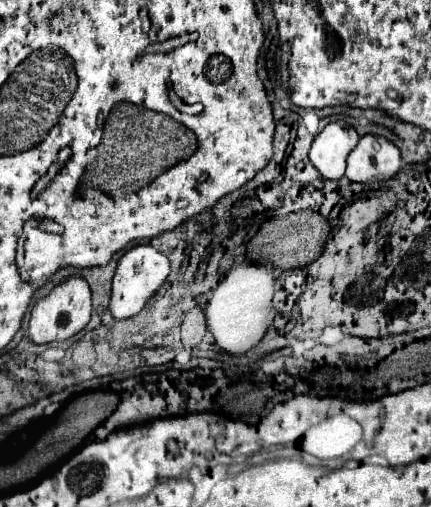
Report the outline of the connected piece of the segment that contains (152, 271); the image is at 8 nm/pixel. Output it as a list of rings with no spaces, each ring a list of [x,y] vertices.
[[[152,245],[146,247],[134,247],[130,249],[120,261],[118,261],[118,269],[112,281],[112,299],[110,299],[110,311],[114,315],[114,319],[130,319],[136,317],[144,305],[156,297],[156,293],[160,291],[160,287],[166,283],[170,275],[170,261],[164,253],[160,253],[158,249],[154,249]]]

